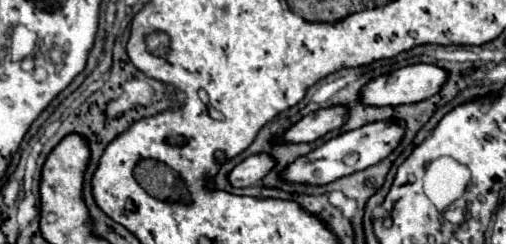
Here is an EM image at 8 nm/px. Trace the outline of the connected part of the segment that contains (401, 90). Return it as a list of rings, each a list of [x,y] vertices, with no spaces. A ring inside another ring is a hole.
[[[433,64],[405,66],[365,84],[361,102],[369,106],[415,104],[427,100],[429,96],[435,96],[447,78],[449,72]]]

